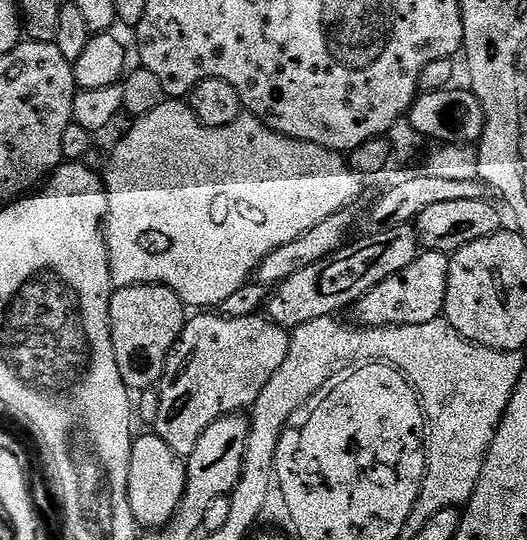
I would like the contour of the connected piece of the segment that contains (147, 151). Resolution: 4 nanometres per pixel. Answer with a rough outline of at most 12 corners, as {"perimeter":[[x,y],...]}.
{"perimeter":[[183,101],[111,151],[116,288],[188,308],[359,199],[340,152]]}

